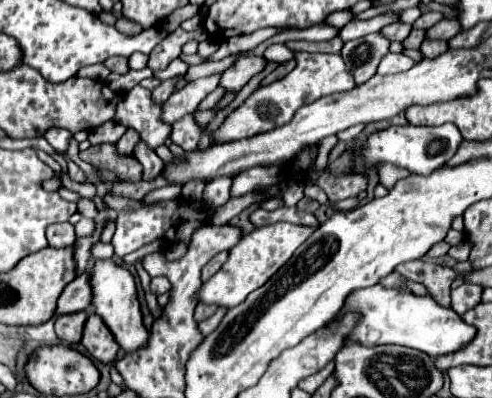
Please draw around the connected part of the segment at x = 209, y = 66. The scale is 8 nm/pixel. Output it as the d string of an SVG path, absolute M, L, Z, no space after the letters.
M231 55L222 59L221 61L203 62L199 65L192 66L185 74L185 78L188 82L194 81L197 77L206 77L216 73L223 73L229 67L231 67L238 59L240 55Z

